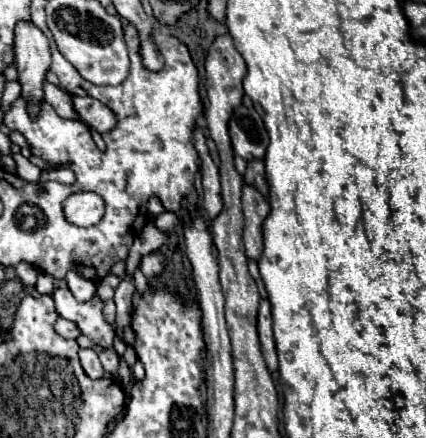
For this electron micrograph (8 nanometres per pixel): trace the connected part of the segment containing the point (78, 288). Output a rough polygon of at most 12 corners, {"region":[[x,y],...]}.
{"region":[[68,274],[68,288],[81,303],[96,292],[92,281]]}

